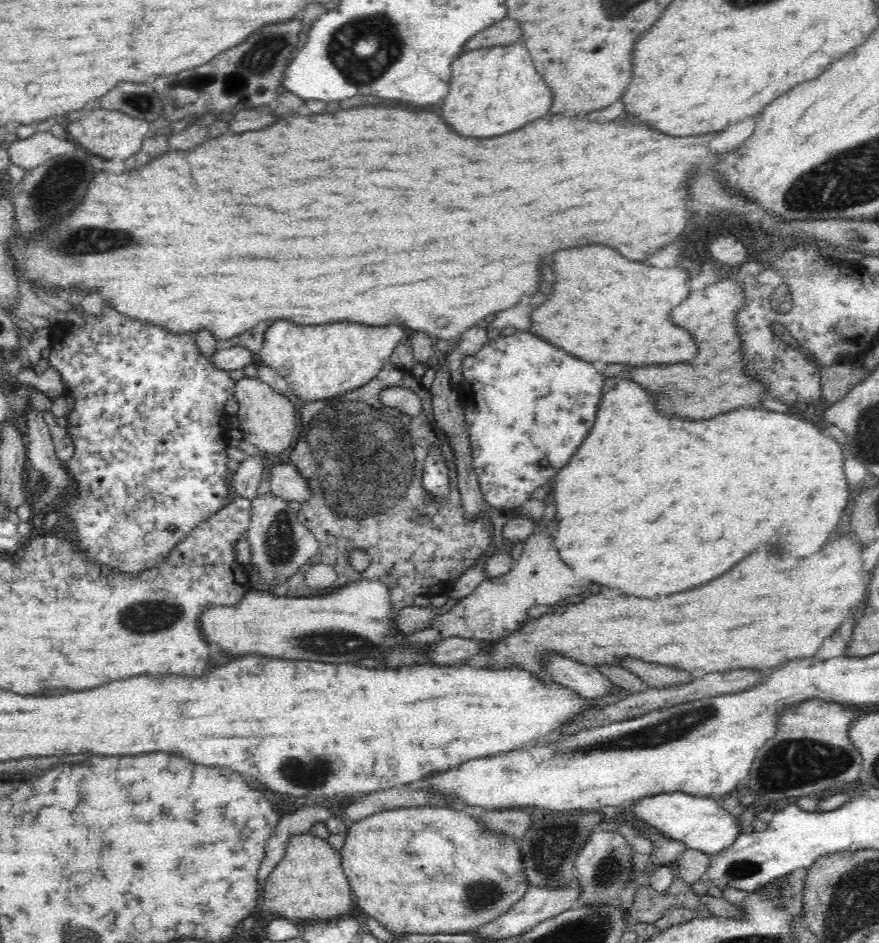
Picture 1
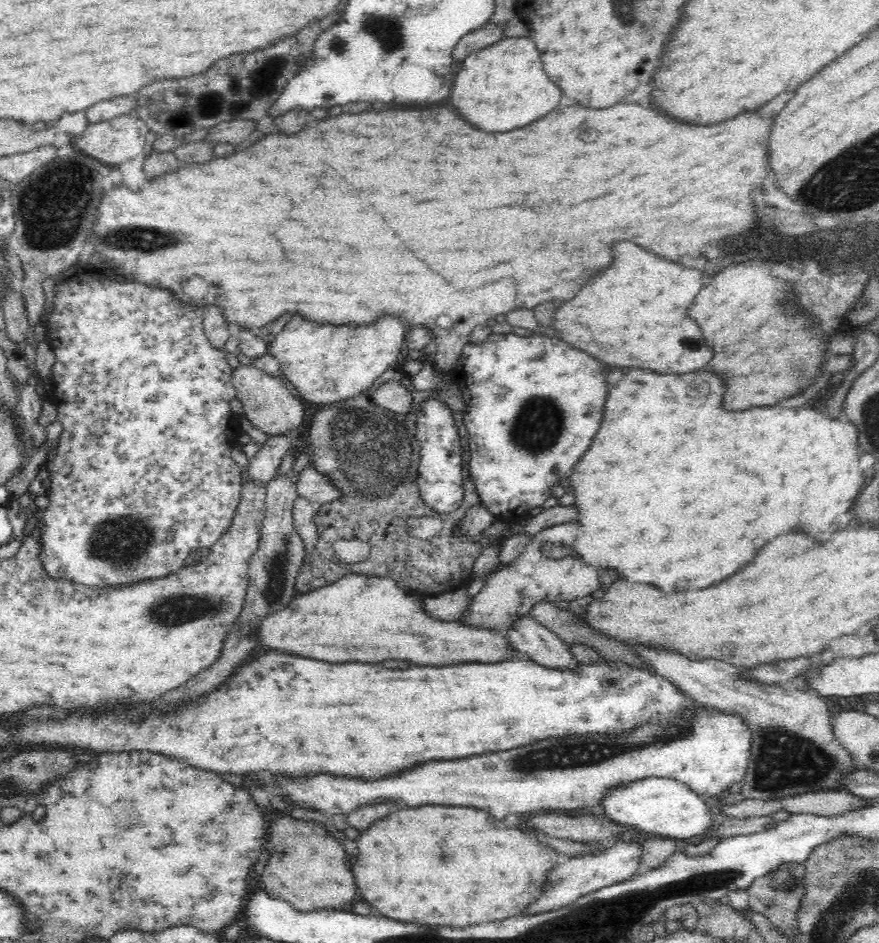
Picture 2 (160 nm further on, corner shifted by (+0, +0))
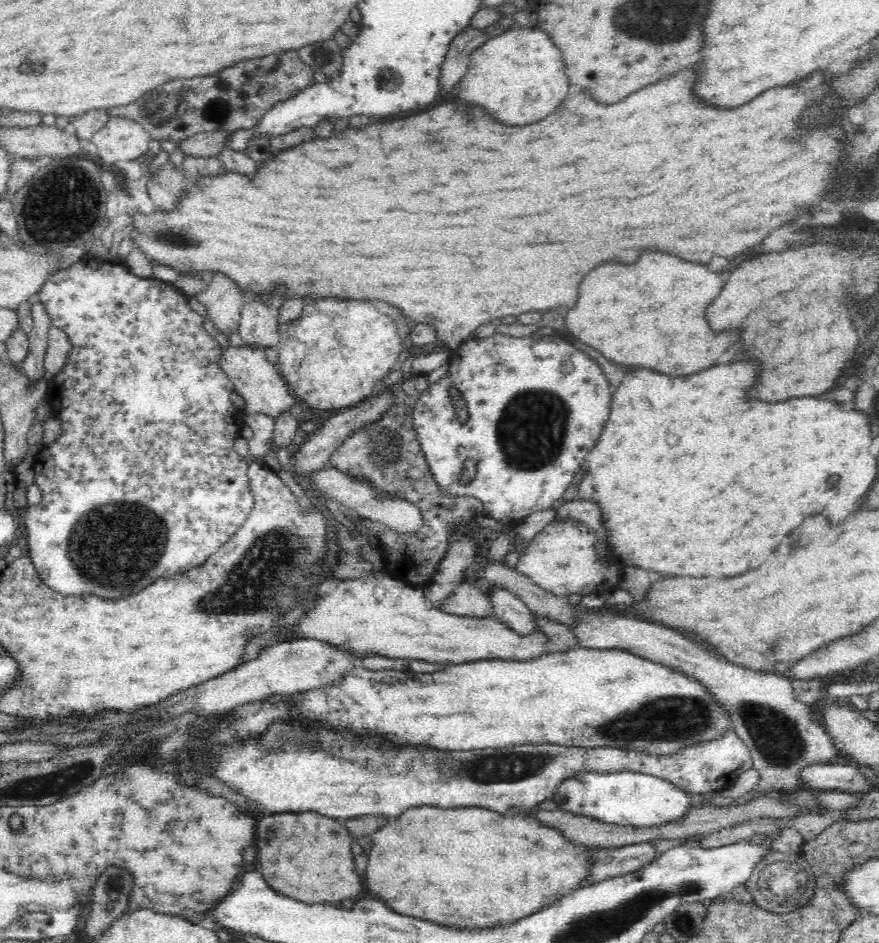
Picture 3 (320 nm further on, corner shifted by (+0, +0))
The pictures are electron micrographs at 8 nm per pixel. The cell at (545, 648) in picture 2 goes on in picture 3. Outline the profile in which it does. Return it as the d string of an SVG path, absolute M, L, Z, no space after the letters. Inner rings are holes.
M492 587L488 589L487 596L491 599L492 614L513 631L523 635L539 629L534 613L512 591L504 587Z

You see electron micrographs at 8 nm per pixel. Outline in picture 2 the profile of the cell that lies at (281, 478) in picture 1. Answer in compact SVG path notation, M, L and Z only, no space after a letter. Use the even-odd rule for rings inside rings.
M312 466L298 472L296 489L298 489L298 496L308 499L317 506L326 504L326 502L334 502L340 498L338 487Z

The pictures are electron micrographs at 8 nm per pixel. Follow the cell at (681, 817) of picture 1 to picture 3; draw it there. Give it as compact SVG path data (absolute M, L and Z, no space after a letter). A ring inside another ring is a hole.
M580 771L558 785L552 802L564 812L583 814L600 822L637 827L658 826L680 820L693 807L689 794L679 790L674 783L634 771L612 774Z

